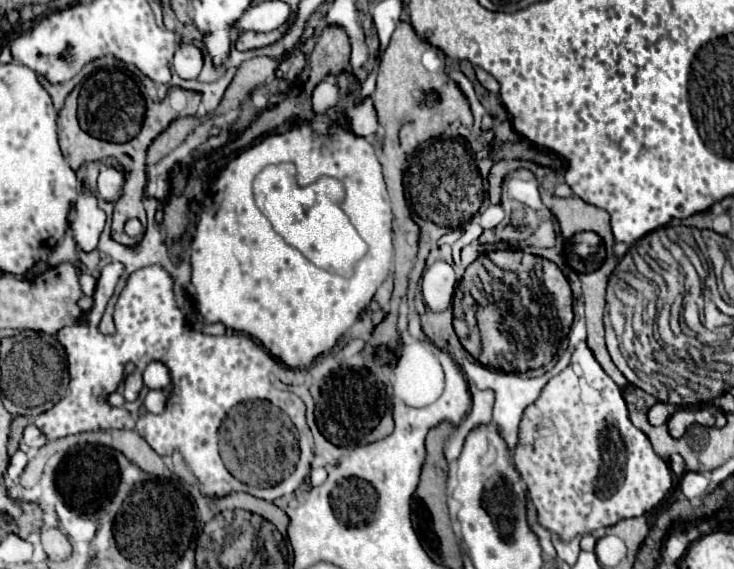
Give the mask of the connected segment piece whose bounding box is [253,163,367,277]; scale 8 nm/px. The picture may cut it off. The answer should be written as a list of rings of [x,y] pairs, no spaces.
[[[277,163],[261,169],[253,181],[255,203],[271,221],[273,229],[295,249],[299,249],[317,267],[341,277],[351,277],[355,265],[367,255],[367,243],[361,239],[349,217],[341,209],[345,187],[335,177],[319,177],[311,185],[299,187],[293,163]]]

